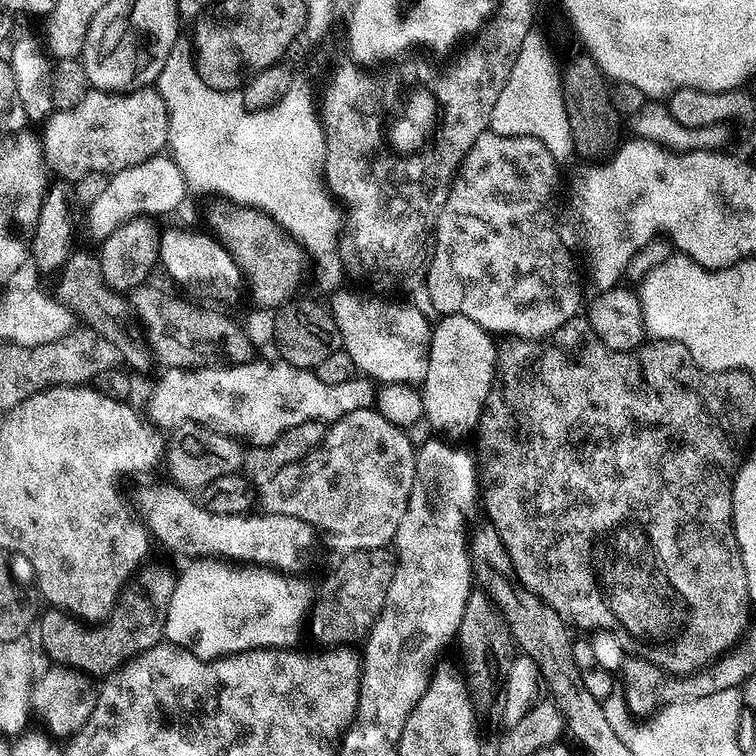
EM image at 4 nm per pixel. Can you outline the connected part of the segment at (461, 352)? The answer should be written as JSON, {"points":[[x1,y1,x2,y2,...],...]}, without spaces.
{"points":[[445,316,435,325,432,334,432,346,428,359,428,377,422,385,424,398,424,420,433,428,433,433,444,438,460,436,463,432,475,433,480,416,484,413,484,399,492,393,492,389,498,380,496,367,497,341,493,333,487,332,478,322,465,316]]}

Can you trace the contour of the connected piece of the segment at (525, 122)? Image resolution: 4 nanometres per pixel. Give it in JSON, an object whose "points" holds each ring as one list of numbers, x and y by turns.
{"points":[[533,30,523,43,512,77,508,79,508,85,502,94,498,94,498,102,494,102,490,128,503,136,538,138,538,142,542,142,542,146,546,146,546,150,550,150,558,162,573,159,574,145,570,122,566,116,562,68,561,65,556,65,540,30]]}

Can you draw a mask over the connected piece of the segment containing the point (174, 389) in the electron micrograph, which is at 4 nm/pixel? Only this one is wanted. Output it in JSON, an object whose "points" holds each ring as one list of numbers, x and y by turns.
{"points":[[256,358,251,364,168,368,147,397,147,419,161,430,207,426,228,436,235,436,245,445,261,448,273,444,279,436,286,434,286,430,302,426,302,422,335,422,354,410,373,407,376,388,373,381,367,378,329,386,316,376,315,371,287,362,279,363,267,364]]}

